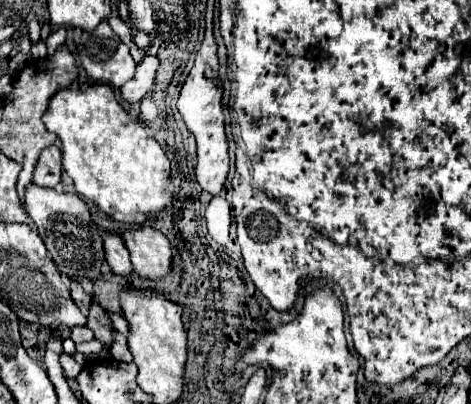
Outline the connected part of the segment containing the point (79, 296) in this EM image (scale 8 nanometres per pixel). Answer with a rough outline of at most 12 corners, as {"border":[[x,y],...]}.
{"border":[[72,283],[74,301],[86,313],[92,303],[92,295],[82,289],[80,283]]}

